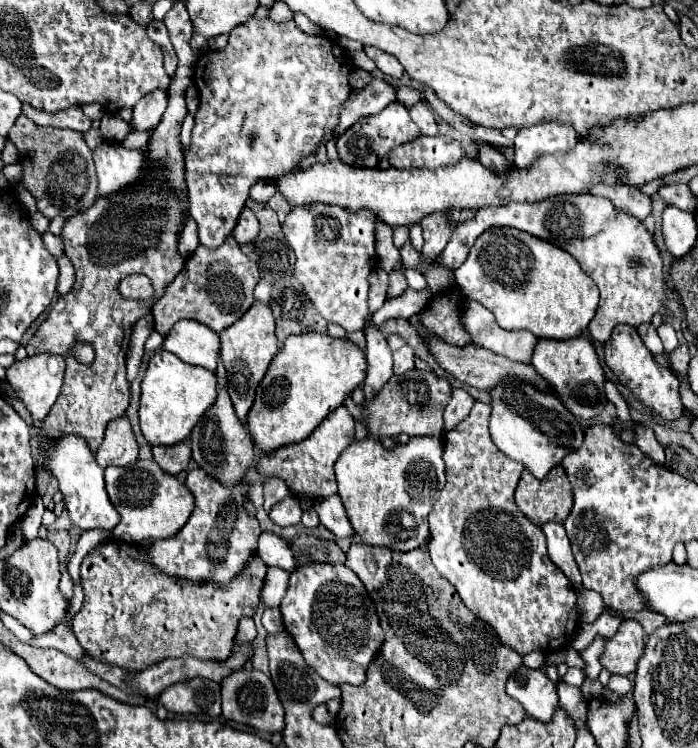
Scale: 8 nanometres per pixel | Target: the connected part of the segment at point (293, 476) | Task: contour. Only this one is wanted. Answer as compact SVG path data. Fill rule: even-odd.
M339 406L339 410L333 410L317 428L311 438L305 438L299 444L287 444L279 448L275 454L261 454L257 460L257 470L263 478L279 476L287 482L291 494L299 496L313 496L325 498L337 492L337 482L333 474L333 466L339 458L339 454L355 440L355 418L349 414L345 406Z

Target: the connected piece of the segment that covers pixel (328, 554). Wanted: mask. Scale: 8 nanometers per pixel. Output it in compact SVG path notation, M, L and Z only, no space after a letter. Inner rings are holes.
M295 536L291 540L297 564L301 562L329 562L329 564L343 564L345 562L345 554L343 550L331 542L331 540L321 540L315 536Z

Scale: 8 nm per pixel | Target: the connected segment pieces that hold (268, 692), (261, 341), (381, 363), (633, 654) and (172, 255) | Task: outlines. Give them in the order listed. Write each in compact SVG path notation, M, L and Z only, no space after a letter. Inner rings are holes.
M245 666L231 672L221 680L221 700L223 700L223 716L227 720L235 720L239 724L247 724L265 732L281 732L283 730L283 706L275 694L275 686L271 678L259 670L247 670Z
M259 300L251 304L247 314L243 314L243 318L235 322L235 326L229 326L227 330L221 332L221 360L227 370L227 388L241 422L245 422L247 410L251 408L251 402L255 396L255 388L265 376L277 350L279 350L279 344L275 336L275 318L271 312L271 304L265 304Z
M377 328L367 330L367 378L363 382L365 398L373 398L377 390L391 378L393 374L393 356L385 336Z
M623 620L617 634L609 638L601 662L611 674L621 674L621 676L633 674L639 658L645 652L645 644L647 644L647 634L643 626L635 620Z
M177 2L165 14L163 22L169 30L169 38L171 38L171 44L175 48L179 62L177 62L177 70L171 76L171 84L167 90L167 110L165 110L159 126L153 130L149 144L145 146L147 166L143 170L143 178L131 186L125 186L123 190L117 190L115 194L99 196L91 208L75 214L73 218L69 218L65 222L61 238L63 238L65 248L67 248L67 258L75 266L77 280L75 280L71 292L67 292L65 296L61 296L55 302L47 320L39 326L35 336L25 346L29 356L41 354L41 352L61 354L61 356L65 356L65 364L67 364L61 394L59 394L57 402L53 404L53 408L49 410L47 418L43 420L43 434L51 436L51 438L57 438L61 434L81 434L89 442L93 452L97 452L97 448L101 446L107 424L115 416L121 416L129 406L131 392L129 392L129 382L125 378L125 356L129 350L131 330L133 330L133 324L141 316L151 312L151 304L153 304L151 300L125 300L125 298L121 298L121 294L117 290L117 282L119 282L119 278L123 278L127 274L141 272L141 274L149 276L149 280L155 288L155 298L161 298L165 294L167 284L175 278L175 274L179 274L179 270L183 270L183 262L185 262L185 258L179 252L179 228L183 224L183 218L187 216L187 182L185 182L185 162L183 162L183 148L179 142L179 132L181 132L181 122L187 116L185 90L193 82L195 56L193 56L193 50L189 44L193 30L191 30L191 20L189 20L187 8L181 2ZM79 304L89 310L89 318L85 324L79 324ZM75 344L93 346L95 360L91 364L77 362L77 358L71 354Z

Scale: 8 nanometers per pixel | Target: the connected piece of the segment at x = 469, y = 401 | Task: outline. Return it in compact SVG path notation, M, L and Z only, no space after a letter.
M453 388L453 396L445 408L445 430L455 428L469 412L473 406L473 396L463 390L463 388Z

